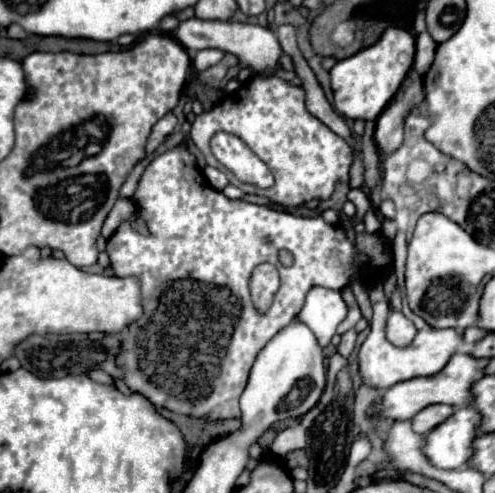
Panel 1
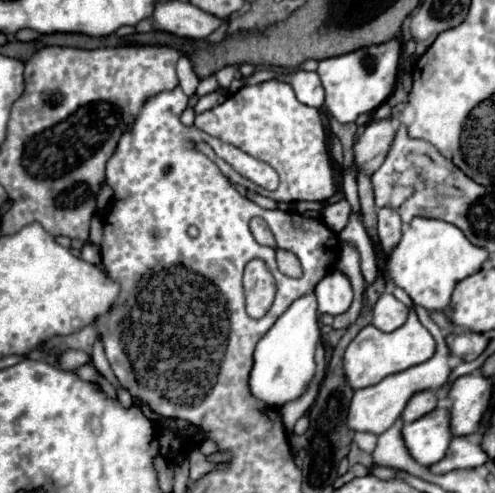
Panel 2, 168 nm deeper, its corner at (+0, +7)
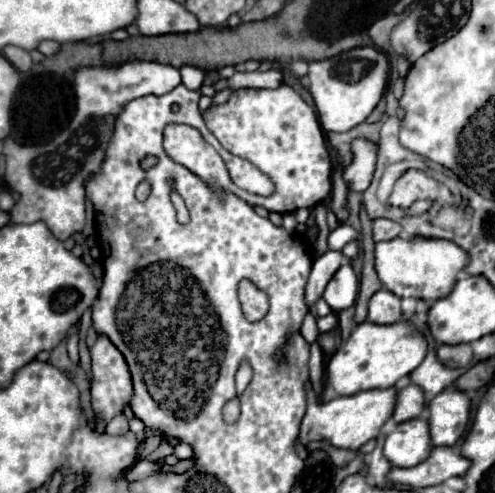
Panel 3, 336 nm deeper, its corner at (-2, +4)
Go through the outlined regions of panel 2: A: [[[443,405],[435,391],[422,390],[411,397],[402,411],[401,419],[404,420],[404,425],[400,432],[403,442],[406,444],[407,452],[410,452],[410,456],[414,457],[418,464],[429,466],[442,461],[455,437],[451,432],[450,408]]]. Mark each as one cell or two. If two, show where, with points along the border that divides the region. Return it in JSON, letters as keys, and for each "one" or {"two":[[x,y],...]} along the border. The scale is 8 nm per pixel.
{"A":{"two":[[441,404],[424,413],[416,420],[407,421],[404,424]]}}

